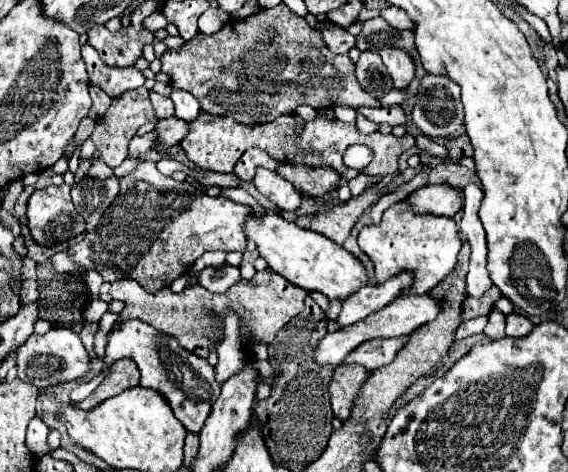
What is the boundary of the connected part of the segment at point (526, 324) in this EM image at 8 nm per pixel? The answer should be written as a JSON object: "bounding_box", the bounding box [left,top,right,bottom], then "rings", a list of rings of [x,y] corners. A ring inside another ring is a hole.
{"bounding_box":[506,315,534,337],"rings":[[[508,315],[506,317],[506,335],[508,337],[524,337],[534,329],[534,323],[524,315]]]}

